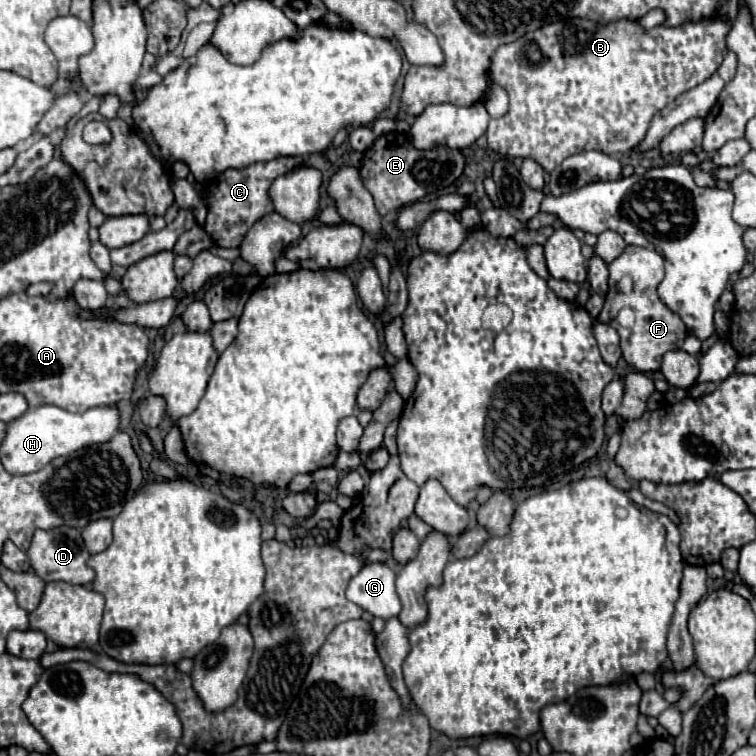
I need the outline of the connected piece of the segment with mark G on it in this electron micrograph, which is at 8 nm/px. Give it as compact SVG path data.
M365 563L349 581L347 599L385 621L401 611L401 601L395 593L395 573L385 563Z

